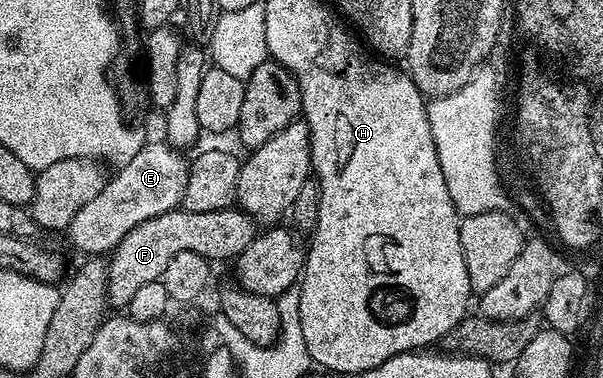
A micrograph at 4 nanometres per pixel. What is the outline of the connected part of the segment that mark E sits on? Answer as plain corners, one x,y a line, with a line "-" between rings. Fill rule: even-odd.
161,139
151,142
150,145
149,142
142,144
135,159
131,159
131,163
120,166
114,172
117,174
114,177
112,174
106,180
103,191
99,191
99,195
95,195
95,199
91,199
91,203
85,204
75,215
75,219
71,219
67,230
70,243
81,252
81,255
108,255
123,239
123,235
127,235
127,231
139,227
139,223
147,223
147,219
155,219
155,215
163,215
167,211
178,208
185,199
185,187
191,168
187,157
185,161
185,156
182,150
174,149
172,145

